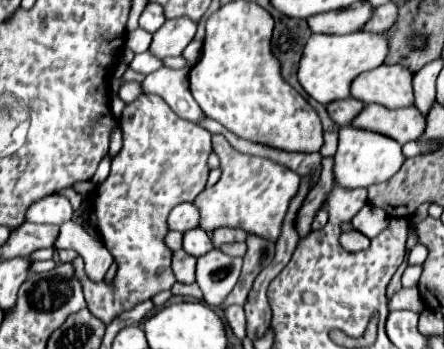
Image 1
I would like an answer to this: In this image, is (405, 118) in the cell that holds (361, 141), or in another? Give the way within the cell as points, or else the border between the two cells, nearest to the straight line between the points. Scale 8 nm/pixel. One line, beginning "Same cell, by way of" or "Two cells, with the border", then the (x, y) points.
Two cells, with the border (350, 125), (353, 126), (353, 128), (358, 128), (369, 132), (382, 134), (387, 138), (392, 138), (395, 142), (398, 142), (402, 147)

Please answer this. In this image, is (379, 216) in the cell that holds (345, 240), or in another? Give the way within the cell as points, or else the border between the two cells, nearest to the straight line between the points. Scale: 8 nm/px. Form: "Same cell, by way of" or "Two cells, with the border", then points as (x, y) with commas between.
Two cells, with the border (355, 229), (357, 230), (357, 232), (361, 232), (361, 234), (364, 234), (365, 236), (367, 236), (367, 238), (371, 239)

